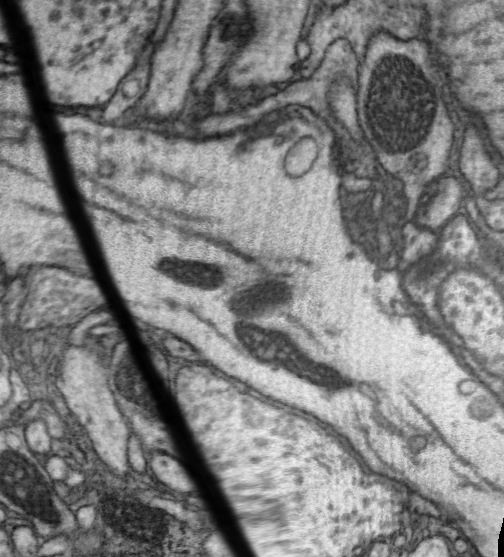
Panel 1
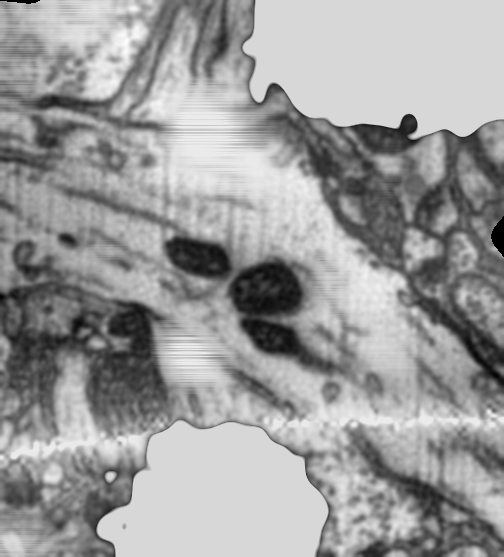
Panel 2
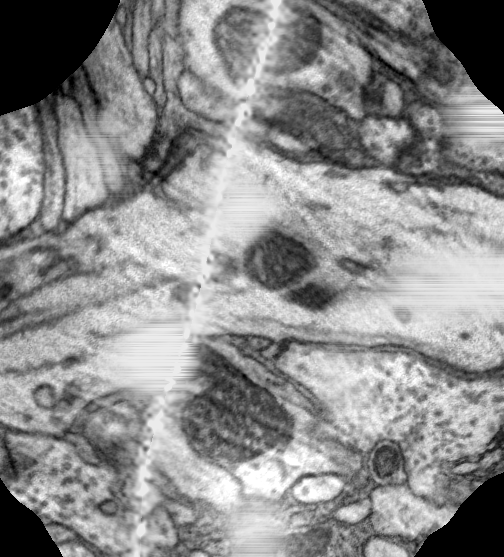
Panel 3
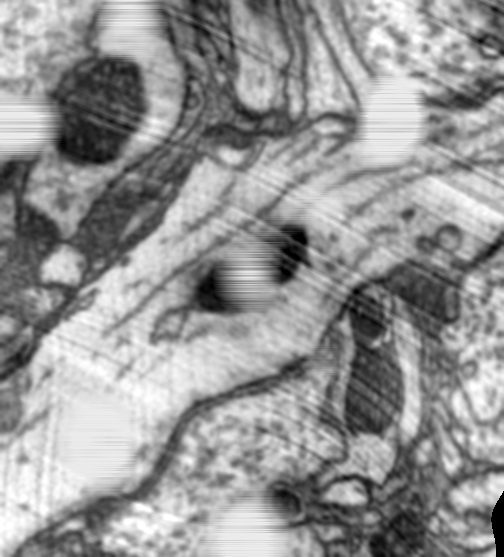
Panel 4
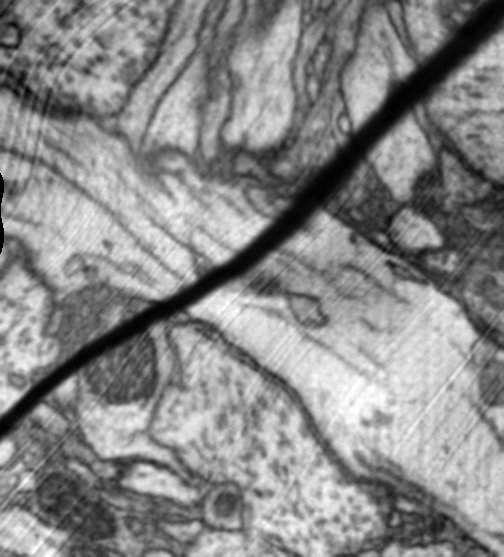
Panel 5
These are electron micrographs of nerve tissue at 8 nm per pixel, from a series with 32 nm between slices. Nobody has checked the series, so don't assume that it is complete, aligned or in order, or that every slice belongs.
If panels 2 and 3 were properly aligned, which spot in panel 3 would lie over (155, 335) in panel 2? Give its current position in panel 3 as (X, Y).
(225, 355)

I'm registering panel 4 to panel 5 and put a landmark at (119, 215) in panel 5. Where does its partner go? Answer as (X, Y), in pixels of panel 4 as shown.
(395, 181)

